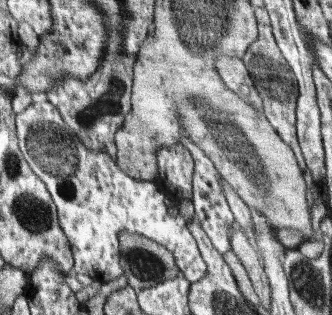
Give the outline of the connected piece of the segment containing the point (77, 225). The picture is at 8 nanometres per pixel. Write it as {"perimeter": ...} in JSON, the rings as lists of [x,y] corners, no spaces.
{"perimeter":[[[43,97],[35,98],[22,113],[17,113],[16,124],[20,148],[25,160],[33,168],[34,173],[45,181],[53,196],[57,214],[60,216],[61,228],[65,230],[70,249],[73,250],[73,269],[76,273],[84,273],[102,283],[110,283],[118,279],[123,274],[122,266],[119,264],[121,255],[118,236],[121,231],[139,233],[166,247],[174,254],[177,266],[190,283],[201,280],[209,272],[209,266],[204,261],[197,241],[186,227],[184,219],[180,219],[180,215],[177,214],[174,217],[168,215],[164,193],[158,189],[158,185],[130,177],[108,153],[89,149],[73,129],[66,125],[61,112],[53,102]]]}

